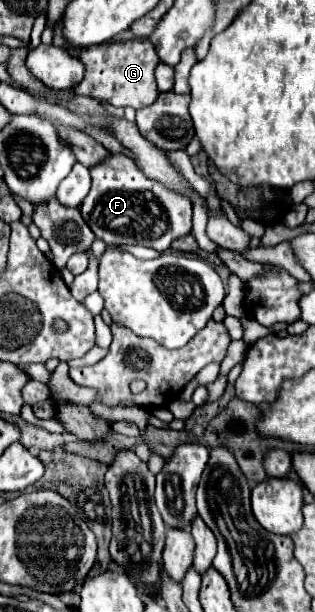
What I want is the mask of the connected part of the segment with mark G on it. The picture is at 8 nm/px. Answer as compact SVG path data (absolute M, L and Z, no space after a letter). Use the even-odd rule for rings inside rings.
M128 40L118 44L112 42L104 46L92 46L92 50L82 50L80 60L86 66L86 76L74 88L76 94L108 102L116 108L132 106L134 110L150 106L160 94L154 78L154 70L160 60L150 40Z

